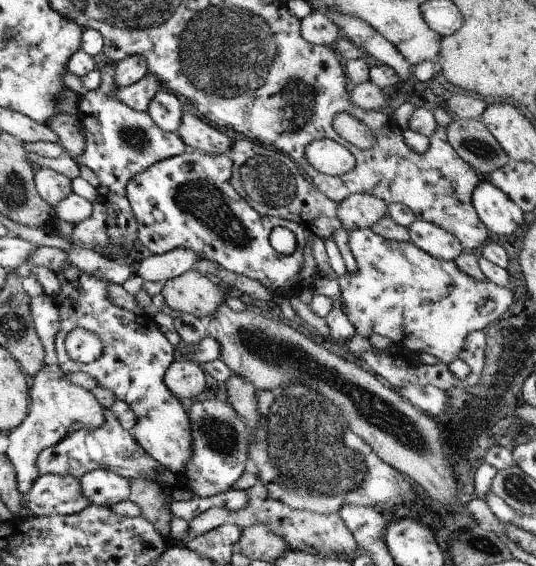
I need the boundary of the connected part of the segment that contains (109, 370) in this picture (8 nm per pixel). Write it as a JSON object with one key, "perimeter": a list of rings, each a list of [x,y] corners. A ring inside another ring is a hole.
{"perimeter":[[[70,264],[54,274],[59,283],[59,295],[53,297],[59,315],[59,331],[54,342],[59,370],[63,374],[86,373],[94,379],[97,387],[111,391],[115,400],[125,403],[135,415],[135,425],[128,433],[137,441],[137,445],[159,466],[181,476],[187,459],[191,457],[191,433],[187,414],[178,399],[163,384],[165,371],[174,362],[174,347],[165,339],[159,324],[155,324],[152,318],[138,316],[113,305],[107,297],[110,283],[98,273],[87,274]],[[76,328],[95,333],[104,346],[99,359],[95,359],[92,365],[71,361],[64,351],[65,335]]]}

